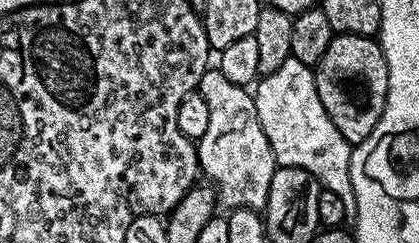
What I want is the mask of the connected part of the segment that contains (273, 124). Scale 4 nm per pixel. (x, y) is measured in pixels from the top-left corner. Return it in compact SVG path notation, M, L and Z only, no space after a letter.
M289 57L282 65L278 65L278 69L274 69L274 73L263 76L255 84L254 98L258 109L258 121L262 121L262 133L266 133L266 141L270 141L270 149L276 158L277 168L297 167L312 173L323 190L335 193L340 198L348 216L355 216L356 198L354 185L350 181L353 144L348 143L346 137L342 137L342 133L338 133L326 109L322 109L322 101L318 98L315 70L302 65L302 61Z

